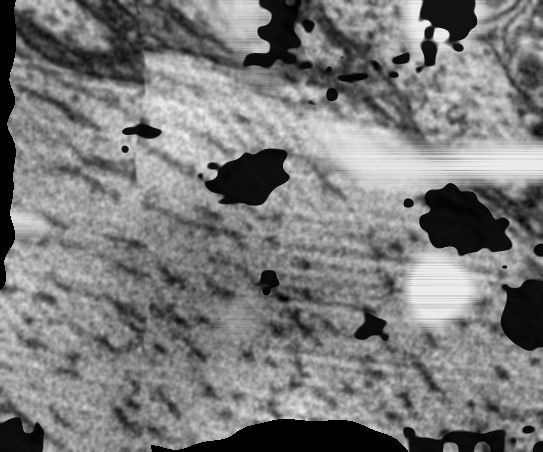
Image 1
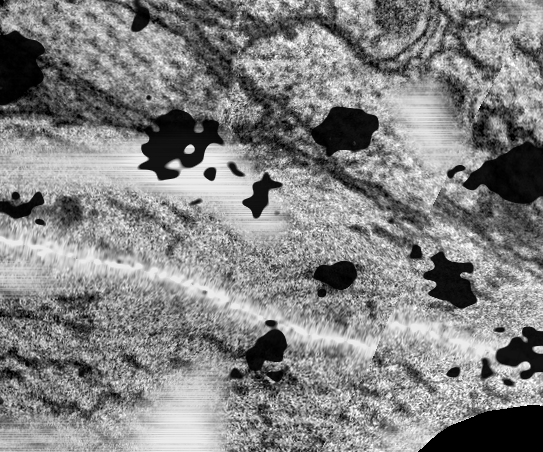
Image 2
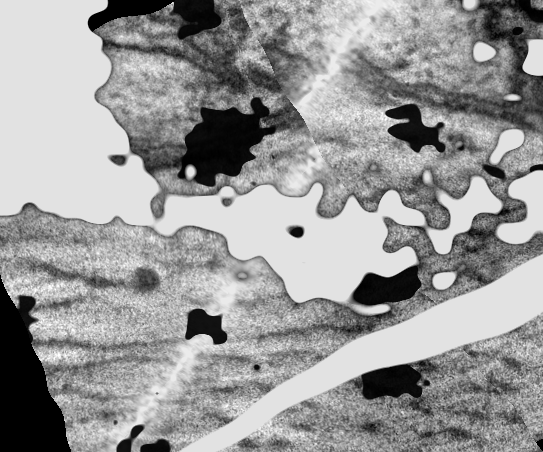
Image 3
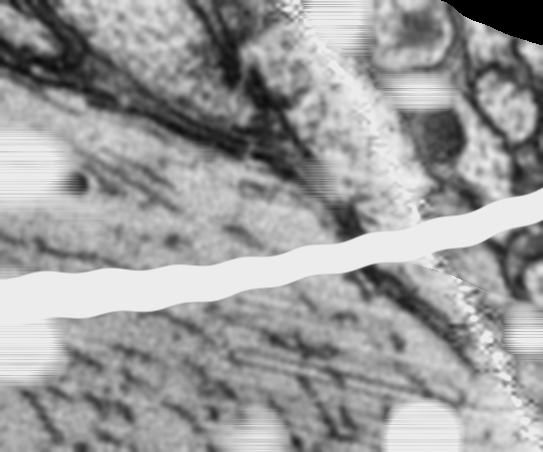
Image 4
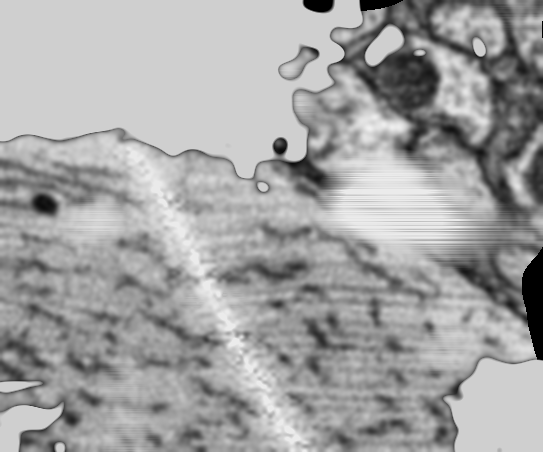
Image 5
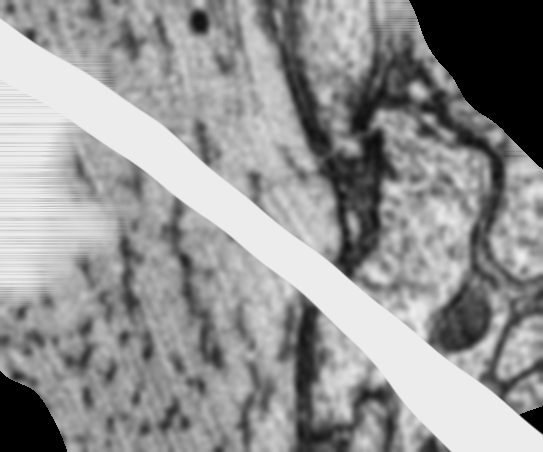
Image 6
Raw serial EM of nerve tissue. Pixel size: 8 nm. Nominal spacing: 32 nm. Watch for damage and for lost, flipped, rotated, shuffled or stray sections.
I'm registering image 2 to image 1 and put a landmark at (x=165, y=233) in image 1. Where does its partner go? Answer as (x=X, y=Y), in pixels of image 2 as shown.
(x=129, y=323)

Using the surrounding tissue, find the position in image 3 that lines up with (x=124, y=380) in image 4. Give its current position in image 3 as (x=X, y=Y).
(x=269, y=357)

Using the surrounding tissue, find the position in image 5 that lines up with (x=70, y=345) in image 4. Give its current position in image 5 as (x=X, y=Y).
(x=63, y=318)

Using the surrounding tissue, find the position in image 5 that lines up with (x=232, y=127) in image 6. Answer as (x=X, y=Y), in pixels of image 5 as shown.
(x=134, y=211)

